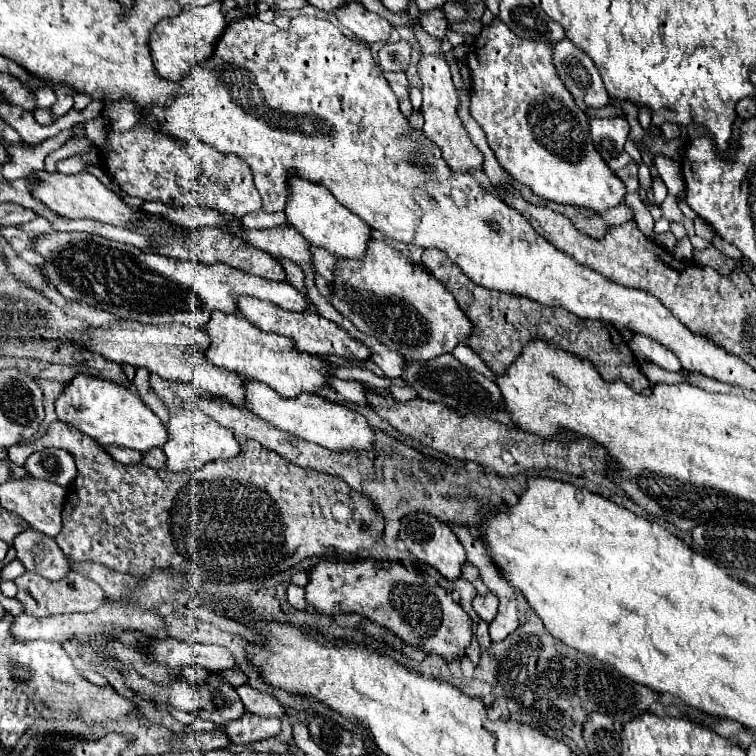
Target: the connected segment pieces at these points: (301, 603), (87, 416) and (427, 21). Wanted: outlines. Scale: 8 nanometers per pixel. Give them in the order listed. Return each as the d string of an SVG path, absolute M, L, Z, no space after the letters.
M292 584L292 586L288 588L288 602L290 602L294 608L304 610L304 608L308 606L308 604L306 604L306 600L304 600L304 588L300 588L300 586Z
M78 374L66 384L62 396L56 400L56 414L60 420L72 424L104 446L126 446L138 452L148 452L168 442L166 424L144 404L144 400L130 388L104 380L100 376Z
M440 8L436 10L428 10L424 14L420 14L420 22L424 26L426 32L430 32L432 36L436 36L438 40L446 36L446 28L448 28L448 20L444 18L444 12Z

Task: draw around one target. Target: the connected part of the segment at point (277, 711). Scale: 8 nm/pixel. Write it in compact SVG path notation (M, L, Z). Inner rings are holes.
M244 684L244 686L238 686L236 688L240 700L244 702L246 710L248 712L254 712L254 714L260 714L264 718L282 718L284 716L284 706L270 694L266 692L260 692L260 690L254 690L252 686Z

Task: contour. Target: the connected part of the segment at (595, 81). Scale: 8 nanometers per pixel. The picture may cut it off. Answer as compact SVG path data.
M570 40L554 44L554 66L574 98L584 100L590 108L604 108L610 102L594 62Z

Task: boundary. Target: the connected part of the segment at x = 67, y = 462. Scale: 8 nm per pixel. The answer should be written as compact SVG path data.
M46 448L42 452L34 452L26 460L24 470L28 470L30 476L52 480L60 486L68 486L76 478L76 464L72 456L58 448Z

